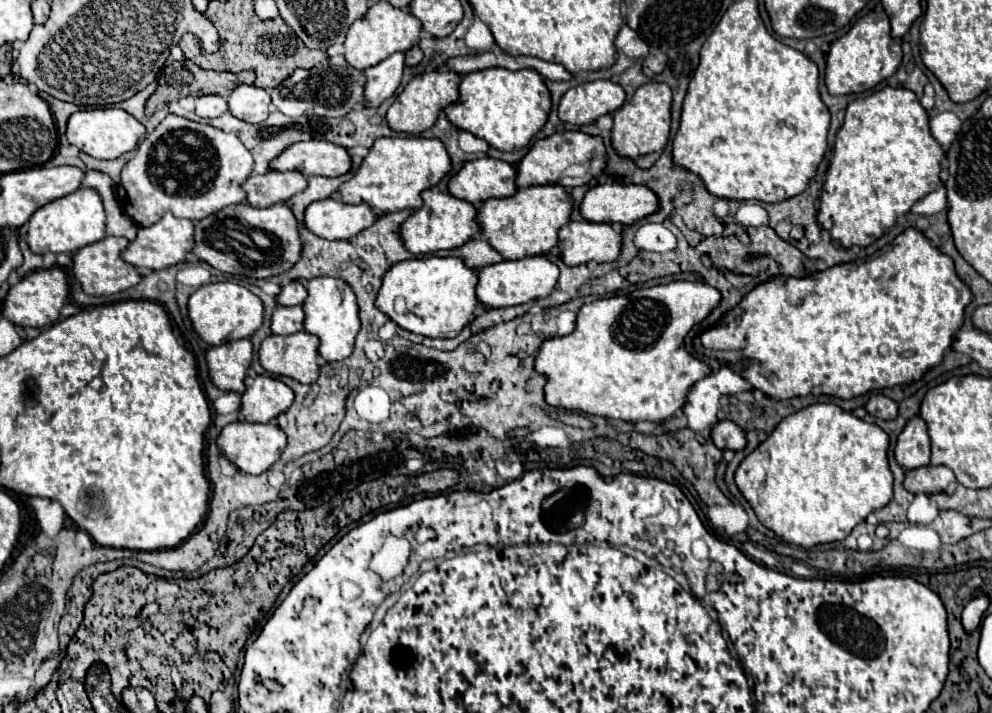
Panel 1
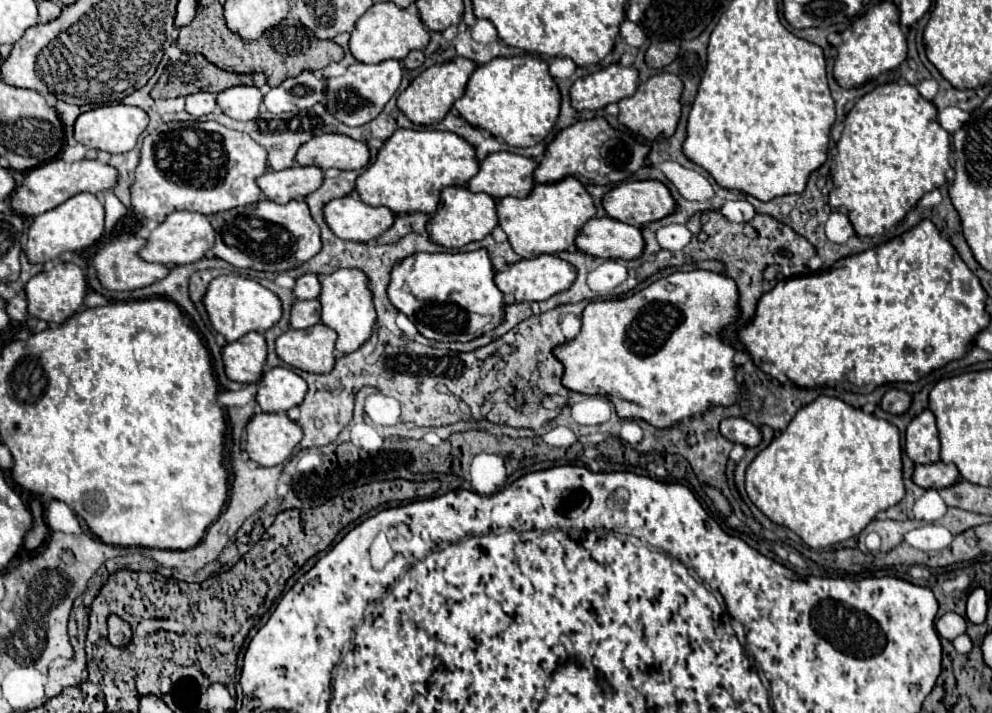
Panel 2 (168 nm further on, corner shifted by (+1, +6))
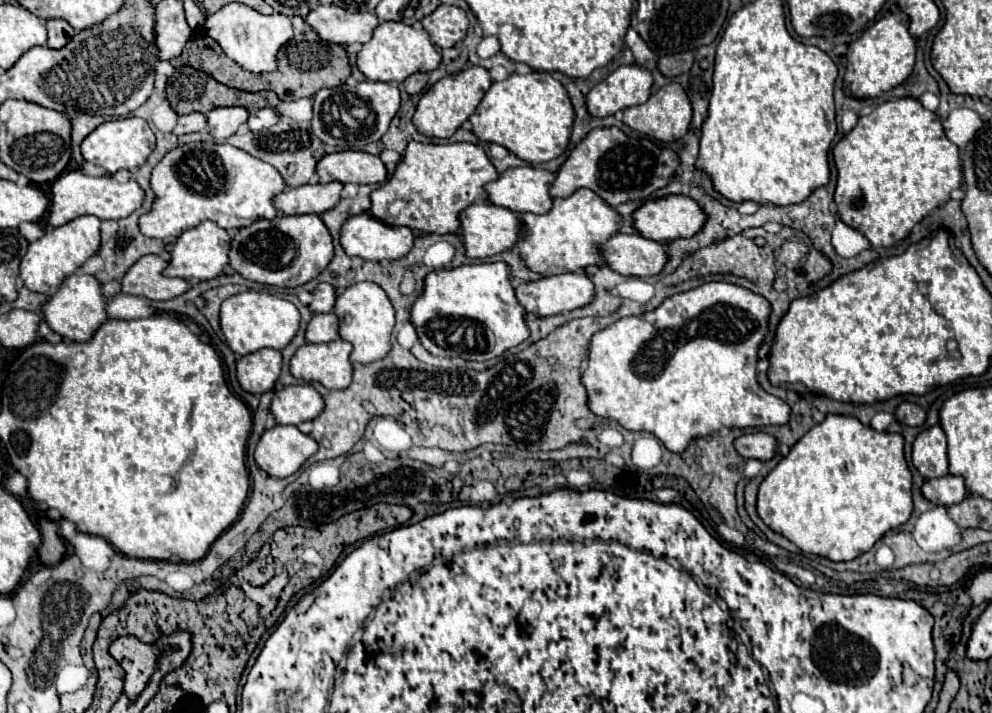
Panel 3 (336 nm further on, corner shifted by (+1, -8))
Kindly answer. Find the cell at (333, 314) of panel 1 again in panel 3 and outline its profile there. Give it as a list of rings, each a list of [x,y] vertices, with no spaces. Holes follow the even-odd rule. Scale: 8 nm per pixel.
[[[362,281],[350,285],[344,293],[336,297],[334,315],[338,317],[340,339],[354,345],[350,353],[352,363],[372,363],[382,359],[390,351],[390,335],[394,329],[394,307],[386,297],[384,289],[380,289],[376,283]]]

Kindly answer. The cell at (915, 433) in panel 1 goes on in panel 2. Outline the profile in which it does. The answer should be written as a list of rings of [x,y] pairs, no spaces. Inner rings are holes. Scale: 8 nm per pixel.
[[[930,409],[914,417],[906,429],[906,453],[914,463],[940,461],[940,439],[936,417]]]

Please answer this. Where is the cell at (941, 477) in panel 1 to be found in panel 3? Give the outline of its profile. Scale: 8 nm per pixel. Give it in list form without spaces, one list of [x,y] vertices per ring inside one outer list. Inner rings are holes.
[[[946,475],[940,479],[928,479],[922,485],[922,495],[936,505],[950,507],[954,503],[960,503],[966,497],[964,479],[956,475]]]

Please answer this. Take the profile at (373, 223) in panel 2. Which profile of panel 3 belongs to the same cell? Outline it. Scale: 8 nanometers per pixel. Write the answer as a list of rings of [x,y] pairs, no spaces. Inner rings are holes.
[[[370,213],[354,215],[346,219],[340,231],[340,243],[346,255],[356,255],[368,261],[394,261],[404,257],[414,241],[414,233],[408,227],[392,227]]]

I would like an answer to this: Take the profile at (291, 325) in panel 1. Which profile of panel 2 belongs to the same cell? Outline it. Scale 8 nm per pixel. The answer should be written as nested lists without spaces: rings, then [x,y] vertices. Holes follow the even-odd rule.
[[[296,301],[290,313],[290,325],[294,329],[308,329],[320,323],[320,301]]]

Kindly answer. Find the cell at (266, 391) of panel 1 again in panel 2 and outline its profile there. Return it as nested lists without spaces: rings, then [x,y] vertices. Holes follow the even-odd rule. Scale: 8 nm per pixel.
[[[286,367],[268,369],[258,381],[258,405],[266,413],[280,413],[300,405],[306,393],[306,381]]]

